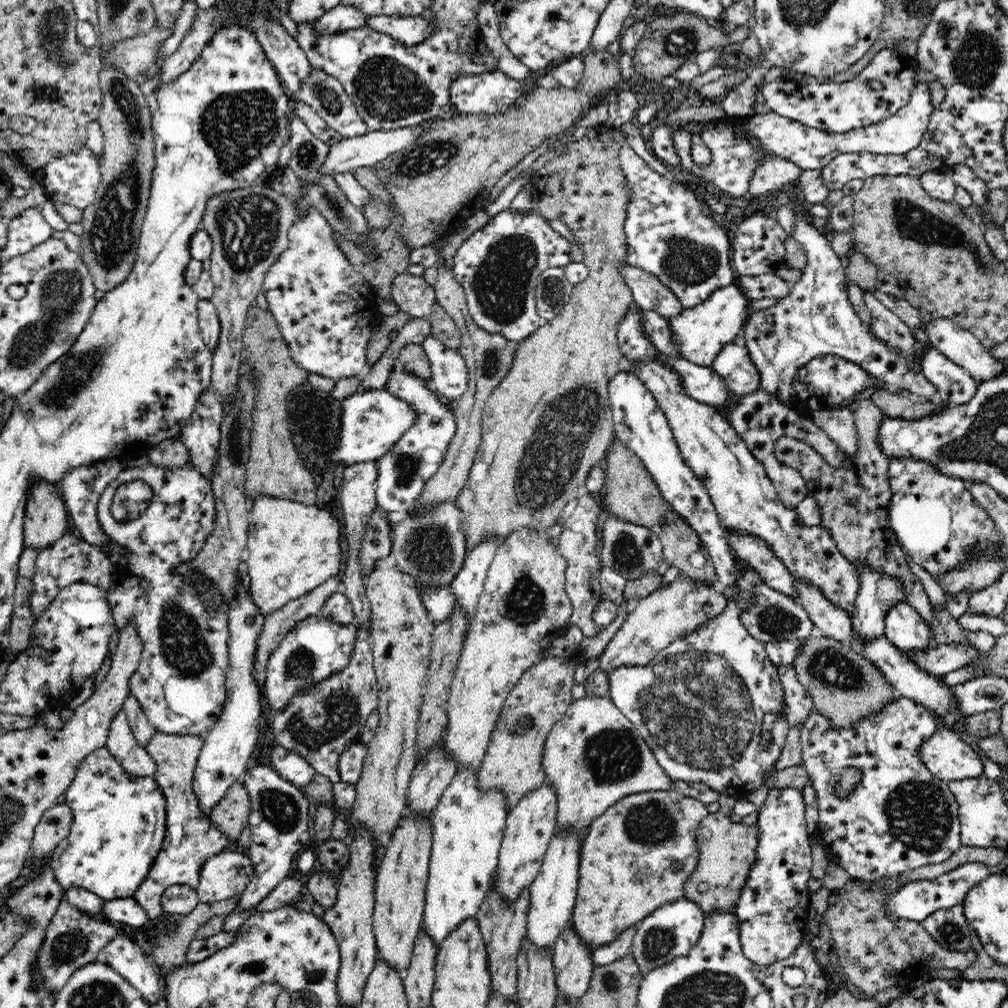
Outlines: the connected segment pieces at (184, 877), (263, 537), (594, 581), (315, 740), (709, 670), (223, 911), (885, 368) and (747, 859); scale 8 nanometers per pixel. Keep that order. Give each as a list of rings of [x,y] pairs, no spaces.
[[[157,732],[145,749],[157,764],[154,780],[162,788],[166,799],[166,832],[163,847],[158,851],[151,870],[144,877],[143,883],[133,897],[144,908],[149,918],[156,918],[163,913],[161,898],[168,886],[184,884],[196,889],[202,863],[211,856],[223,853],[232,842],[216,828],[210,818],[203,816],[198,806],[192,783],[200,748],[204,736],[201,735],[166,735]]]
[[[261,493],[256,501],[248,503],[248,560],[245,564],[245,576],[251,597],[258,604],[259,611],[267,617],[280,610],[284,604],[297,597],[304,596],[316,586],[324,584],[332,576],[338,576],[341,563],[344,562],[345,549],[340,542],[340,522],[333,514],[315,505],[304,505],[295,501],[268,497]]]
[[[586,493],[585,496],[578,499],[562,521],[563,530],[559,538],[555,539],[560,555],[568,562],[568,570],[566,572],[566,592],[572,603],[572,614],[570,615],[570,625],[577,626],[584,637],[592,638],[598,636],[604,629],[596,625],[594,614],[596,605],[601,601],[601,584],[599,576],[601,574],[601,561],[598,556],[598,520],[604,507],[598,506],[594,495]]]
[[[357,628],[355,651],[348,666],[307,691],[298,692],[274,717],[272,730],[278,745],[302,756],[314,772],[326,776],[332,784],[341,779],[337,768],[340,754],[359,742],[360,728],[371,712],[378,709],[377,674],[369,637],[369,630]]]
[[[753,569],[737,583],[740,587],[738,598],[728,600],[725,609],[704,626],[696,628],[696,632],[682,636],[660,651],[649,662],[649,667],[612,670],[609,673],[609,694],[612,702],[646,737],[656,762],[672,781],[701,782],[724,796],[744,799],[773,775],[791,726],[788,719],[778,718],[772,732],[762,732],[763,716],[784,708],[784,689],[777,666],[766,654],[765,644],[752,637],[742,621],[742,612],[754,603],[751,588],[764,582]]]
[[[240,893],[218,902],[199,902],[192,912],[185,915],[174,932],[161,936],[151,954],[151,961],[158,969],[159,977],[164,978],[165,973],[172,973],[177,965],[188,964],[188,946],[197,938],[198,928],[213,916],[225,916],[236,911],[238,900]]]
[[[798,213],[795,219],[796,226],[791,236],[807,252],[802,276],[792,285],[786,298],[778,300],[770,308],[751,311],[742,330],[750,358],[758,369],[762,389],[794,411],[794,404],[799,401],[792,390],[796,371],[816,356],[836,355],[862,366],[871,376],[896,392],[929,401],[932,394],[936,394],[936,387],[922,373],[912,369],[906,357],[894,351],[886,341],[876,339],[854,311],[848,299],[845,261],[835,253],[831,242],[825,237],[825,231],[814,227],[807,214]]]
[[[720,811],[710,813],[699,824],[695,840],[699,847],[699,859],[694,872],[684,883],[684,897],[696,903],[705,914],[713,909],[734,910],[755,862],[759,844],[758,828],[753,819],[737,823]]]

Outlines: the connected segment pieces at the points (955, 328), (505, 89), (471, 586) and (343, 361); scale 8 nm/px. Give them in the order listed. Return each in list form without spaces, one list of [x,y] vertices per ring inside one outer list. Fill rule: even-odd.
[[[932,319],[923,328],[932,346],[981,382],[995,379],[1003,371],[1003,360],[992,357],[970,331],[952,319]]]
[[[500,70],[481,73],[478,76],[460,76],[451,88],[451,103],[453,115],[468,115],[472,113],[506,112],[522,97],[528,86],[513,80]]]
[[[489,537],[480,544],[476,544],[468,551],[462,570],[449,584],[456,600],[462,604],[463,612],[467,613],[468,624],[472,623],[472,616],[476,614],[476,606],[494,554],[504,541],[500,537]]]
[[[308,205],[303,217],[289,228],[287,237],[288,248],[268,269],[262,287],[269,310],[290,346],[291,359],[300,368],[335,381],[362,375],[366,369],[368,340],[381,319],[379,299],[374,295],[373,286],[360,271],[354,269],[348,257],[337,247],[333,239],[333,228],[314,205]]]

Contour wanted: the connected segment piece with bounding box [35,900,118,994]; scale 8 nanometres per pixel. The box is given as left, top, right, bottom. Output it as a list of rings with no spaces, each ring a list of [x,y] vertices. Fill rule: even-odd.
[[[62,900],[50,919],[45,939],[40,945],[38,959],[35,960],[35,977],[44,982],[44,989],[48,989],[48,992],[58,994],[80,968],[101,959],[103,948],[117,935],[117,931],[111,922],[95,920]]]

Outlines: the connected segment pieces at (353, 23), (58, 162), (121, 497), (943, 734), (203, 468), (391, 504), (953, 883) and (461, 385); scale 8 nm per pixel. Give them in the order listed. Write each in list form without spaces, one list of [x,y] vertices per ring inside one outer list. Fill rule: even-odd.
[[[340,3],[316,20],[316,32],[328,35],[329,32],[344,32],[368,26],[368,17],[358,9]]]
[[[80,150],[76,154],[68,154],[66,158],[58,156],[49,161],[44,168],[44,176],[39,178],[49,200],[71,204],[83,211],[96,198],[97,188],[101,181],[100,159],[94,157],[91,150]]]
[[[140,479],[123,482],[113,497],[113,518],[118,522],[137,520],[148,509],[152,498],[153,491],[148,483]]]
[[[938,729],[919,746],[919,757],[926,769],[938,779],[947,782],[978,778],[984,775],[982,759],[954,731]]]
[[[208,387],[199,396],[199,402],[180,429],[178,441],[188,449],[190,453],[189,465],[196,467],[200,475],[206,475],[211,480],[212,471],[219,463],[217,450],[220,442],[220,425],[225,415],[224,407],[216,393]]]
[[[400,367],[389,373],[385,388],[388,392],[395,393],[400,400],[406,400],[411,404],[415,412],[418,412],[419,418],[388,452],[377,459],[377,507],[386,512],[409,512],[417,506],[426,481],[442,464],[450,441],[455,435],[455,413],[450,412],[450,409],[438,399],[434,389],[426,387],[421,377]]]
[[[967,862],[934,880],[917,880],[905,884],[886,902],[886,917],[906,919],[921,923],[929,914],[940,909],[962,904],[963,898],[980,881],[990,876],[990,868],[981,862]]]
[[[430,333],[421,343],[431,363],[434,389],[457,403],[468,388],[468,369],[458,350],[446,348]]]

